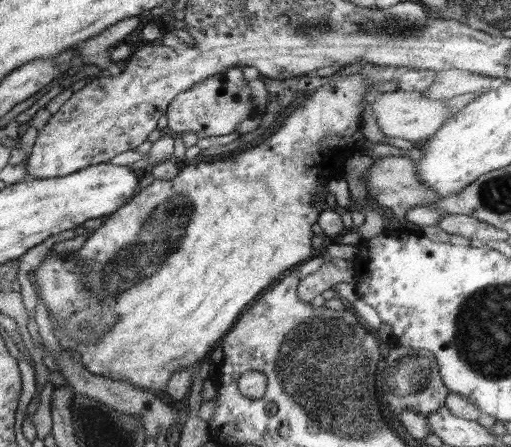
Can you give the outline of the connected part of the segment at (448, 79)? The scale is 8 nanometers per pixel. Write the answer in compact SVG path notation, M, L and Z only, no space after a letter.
M450 68L436 73L433 84L422 94L429 100L450 99L460 94L469 94L469 92L483 94L492 80L490 76Z

